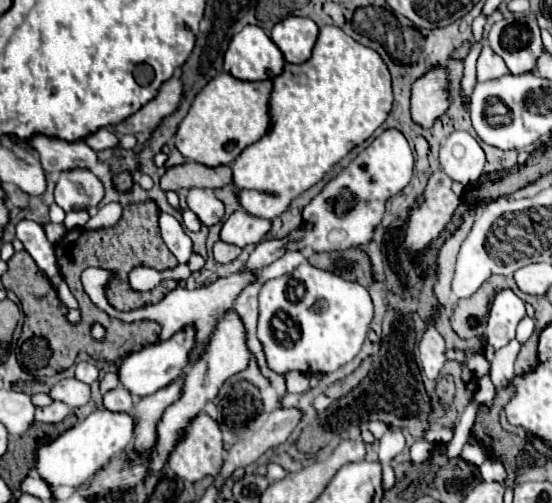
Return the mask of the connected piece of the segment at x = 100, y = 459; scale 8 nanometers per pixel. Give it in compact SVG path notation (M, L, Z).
M95 410L81 424L57 436L53 442L43 444L37 450L37 472L51 486L81 486L85 484L97 470L101 470L113 456L121 454L133 440L135 420L125 412L109 412Z

